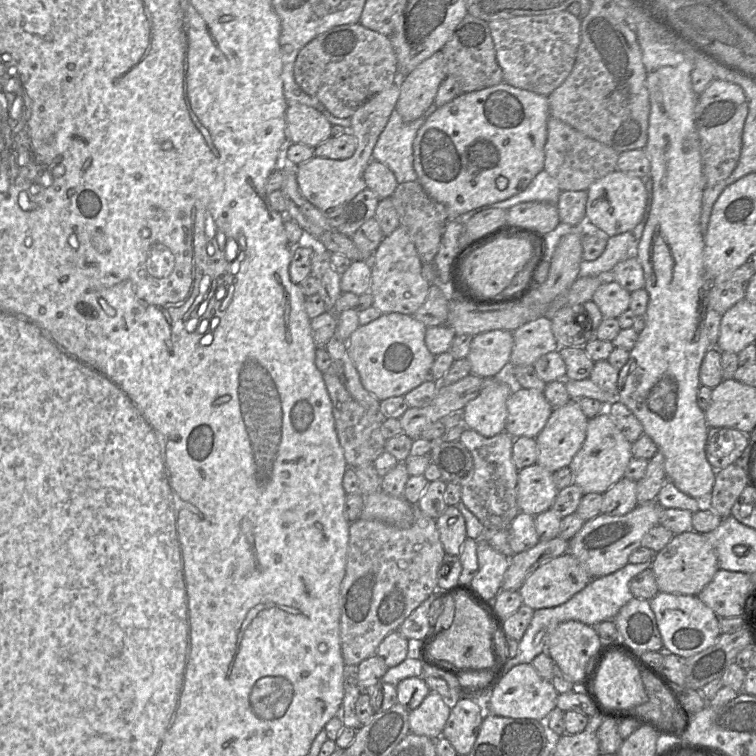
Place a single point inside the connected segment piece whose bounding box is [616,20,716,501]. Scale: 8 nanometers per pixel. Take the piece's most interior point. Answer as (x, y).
(659, 383)

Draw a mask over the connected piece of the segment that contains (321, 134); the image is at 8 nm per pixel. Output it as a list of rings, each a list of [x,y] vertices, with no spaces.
[[[289,105],[286,110],[288,143],[305,144],[316,148],[331,136],[332,125],[317,109],[304,105]]]

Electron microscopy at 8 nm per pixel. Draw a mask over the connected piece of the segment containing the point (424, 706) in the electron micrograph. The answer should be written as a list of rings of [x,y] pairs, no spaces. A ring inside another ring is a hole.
[[[430,691],[417,708],[409,711],[410,733],[438,739],[449,714],[450,702]]]

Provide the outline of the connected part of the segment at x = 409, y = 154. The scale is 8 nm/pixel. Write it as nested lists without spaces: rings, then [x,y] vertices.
[[[432,103],[422,116],[412,122],[404,122],[394,109],[379,135],[372,152],[373,159],[393,171],[399,184],[417,181],[413,167],[413,142],[420,127],[437,108]]]

